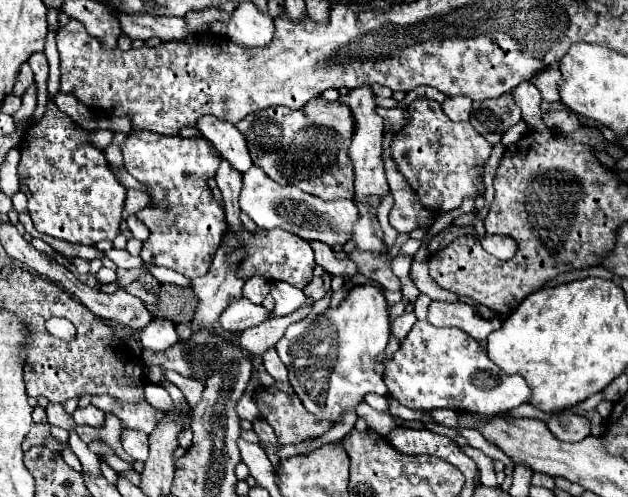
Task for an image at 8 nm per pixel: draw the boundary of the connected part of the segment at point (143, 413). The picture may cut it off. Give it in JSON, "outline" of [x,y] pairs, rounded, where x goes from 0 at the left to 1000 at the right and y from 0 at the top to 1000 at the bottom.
{"outline":[[[148,797],[145,813],[164,829],[183,833],[199,857],[228,865],[228,869],[244,869],[250,853],[256,849],[260,833],[250,829],[240,813],[225,809],[225,813],[193,813],[189,805],[180,805],[177,797]]]}

